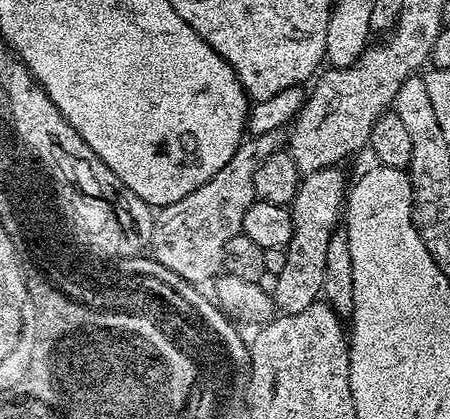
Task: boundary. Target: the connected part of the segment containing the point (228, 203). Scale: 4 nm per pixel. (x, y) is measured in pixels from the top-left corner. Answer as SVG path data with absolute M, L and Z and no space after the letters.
M280 131L263 132L256 138L242 139L219 174L203 182L203 186L191 190L187 198L179 198L179 202L156 209L153 233L147 247L152 258L191 285L201 286L209 279L210 283L222 271L223 246L227 246L227 238L241 232L243 214L253 205L253 174L257 164L274 155L280 144L282 147Z

